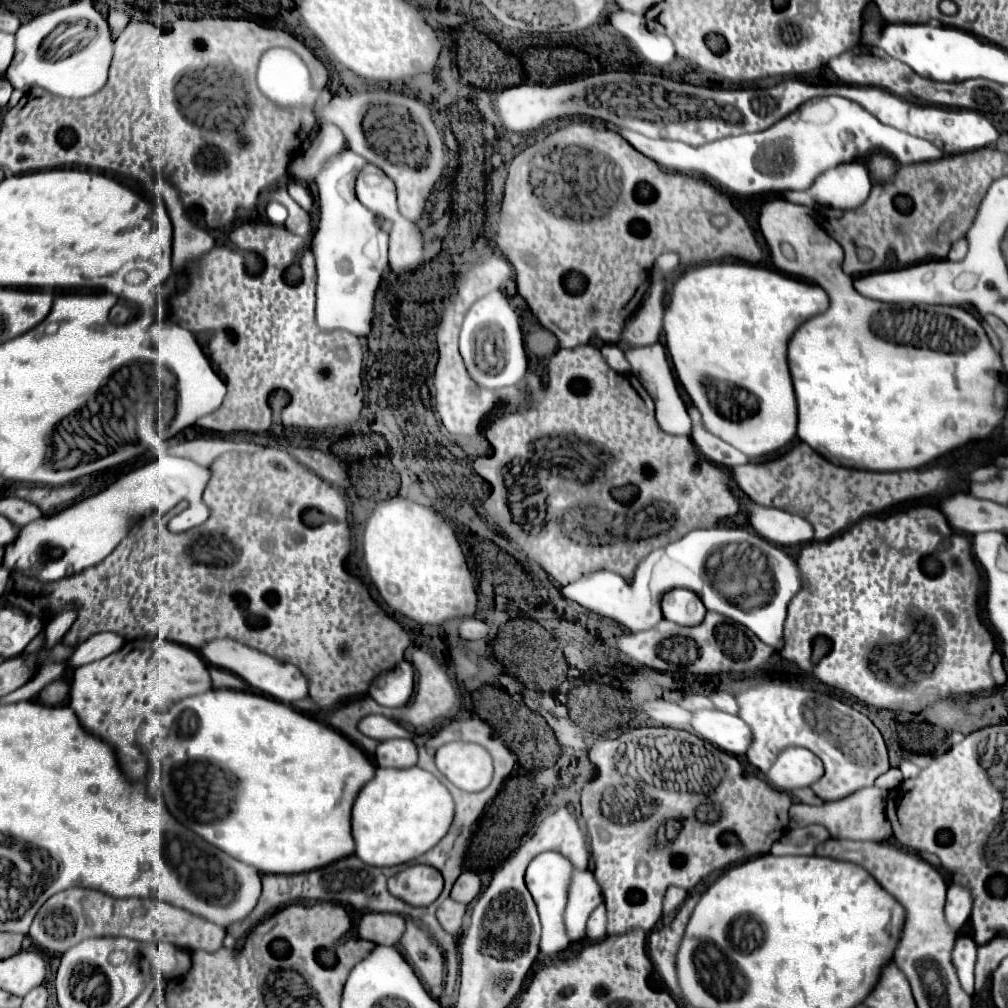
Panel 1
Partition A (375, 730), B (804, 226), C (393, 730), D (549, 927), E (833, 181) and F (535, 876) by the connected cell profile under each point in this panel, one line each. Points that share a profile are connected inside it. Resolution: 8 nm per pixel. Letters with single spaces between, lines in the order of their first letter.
A C
B
D F
E

